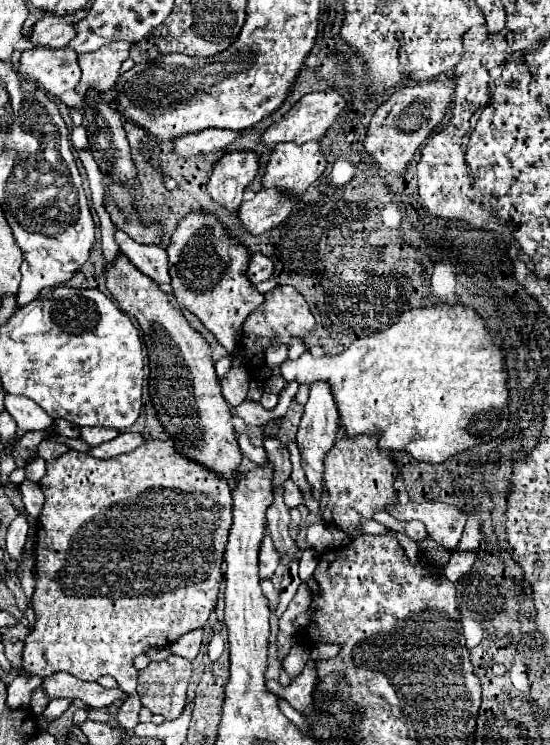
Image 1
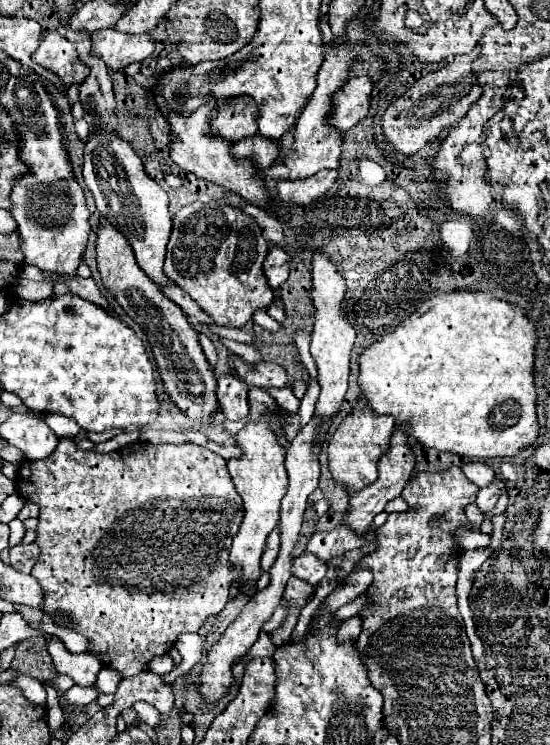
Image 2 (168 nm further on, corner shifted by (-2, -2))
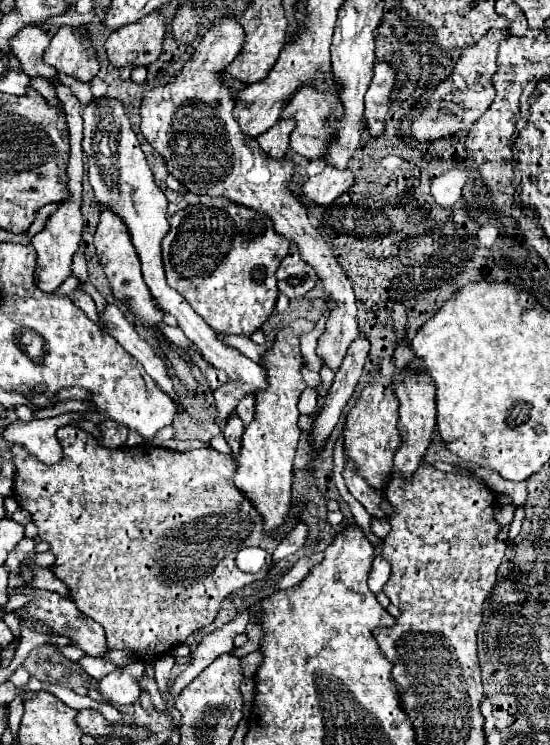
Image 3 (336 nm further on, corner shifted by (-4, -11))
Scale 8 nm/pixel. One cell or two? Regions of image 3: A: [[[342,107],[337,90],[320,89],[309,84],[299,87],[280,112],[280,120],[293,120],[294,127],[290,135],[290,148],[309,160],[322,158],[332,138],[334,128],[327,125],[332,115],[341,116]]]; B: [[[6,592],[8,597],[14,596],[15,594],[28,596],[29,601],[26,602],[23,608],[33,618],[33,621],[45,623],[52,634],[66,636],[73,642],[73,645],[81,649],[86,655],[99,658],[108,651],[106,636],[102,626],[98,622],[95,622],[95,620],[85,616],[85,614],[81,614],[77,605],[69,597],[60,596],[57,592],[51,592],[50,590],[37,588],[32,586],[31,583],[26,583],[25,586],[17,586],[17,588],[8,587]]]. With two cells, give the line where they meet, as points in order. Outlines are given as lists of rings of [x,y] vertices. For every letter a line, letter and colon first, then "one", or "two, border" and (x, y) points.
A: one
B: one

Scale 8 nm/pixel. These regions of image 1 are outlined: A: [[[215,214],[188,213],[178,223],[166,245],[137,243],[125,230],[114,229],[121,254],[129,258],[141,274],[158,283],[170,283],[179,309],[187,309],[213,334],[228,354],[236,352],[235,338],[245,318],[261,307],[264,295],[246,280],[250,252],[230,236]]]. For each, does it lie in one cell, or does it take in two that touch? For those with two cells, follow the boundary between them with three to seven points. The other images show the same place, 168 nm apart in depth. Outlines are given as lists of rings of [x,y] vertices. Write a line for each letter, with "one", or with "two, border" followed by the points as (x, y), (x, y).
A: two, border (165, 245), (167, 264), (170, 282)

